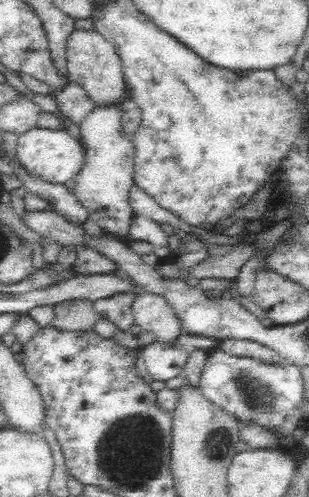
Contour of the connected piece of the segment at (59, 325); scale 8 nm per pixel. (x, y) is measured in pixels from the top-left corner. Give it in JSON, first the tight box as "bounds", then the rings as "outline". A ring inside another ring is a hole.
{"bounds":[47,300,103,332],"outline":[[[69,300],[50,305],[47,326],[59,332],[97,331],[103,316],[92,311],[92,303],[87,300]]]}

